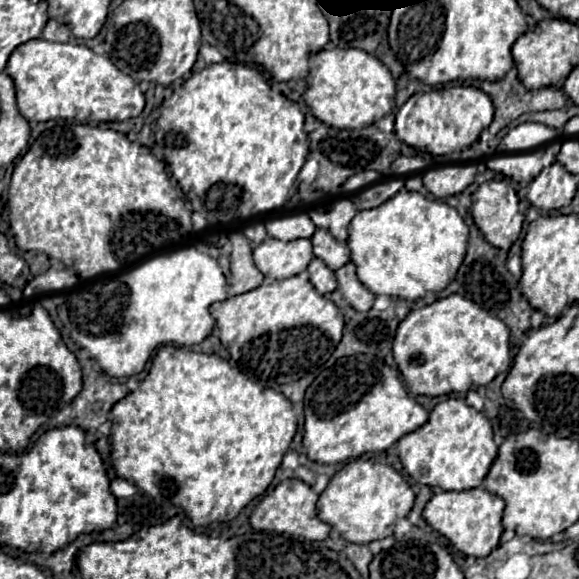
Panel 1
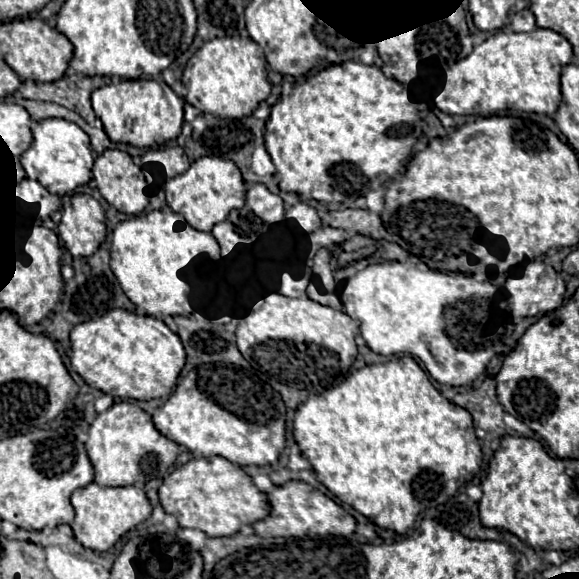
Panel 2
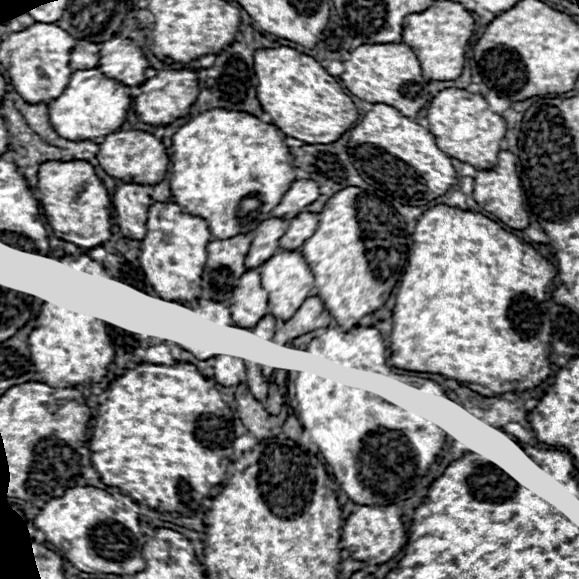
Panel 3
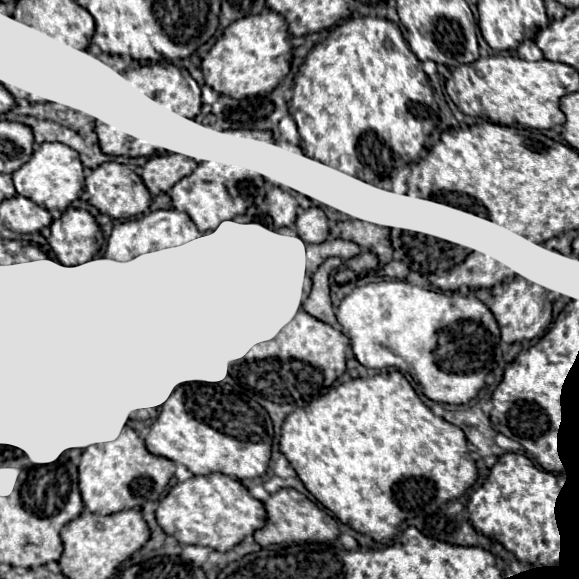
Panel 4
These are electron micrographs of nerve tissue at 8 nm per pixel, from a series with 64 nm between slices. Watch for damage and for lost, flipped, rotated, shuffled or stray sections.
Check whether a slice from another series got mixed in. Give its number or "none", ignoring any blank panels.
none

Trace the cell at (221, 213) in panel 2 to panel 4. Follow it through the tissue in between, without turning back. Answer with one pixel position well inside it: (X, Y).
(224, 185)

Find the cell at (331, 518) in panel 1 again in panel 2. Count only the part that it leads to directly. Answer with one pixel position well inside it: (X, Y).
(208, 494)

